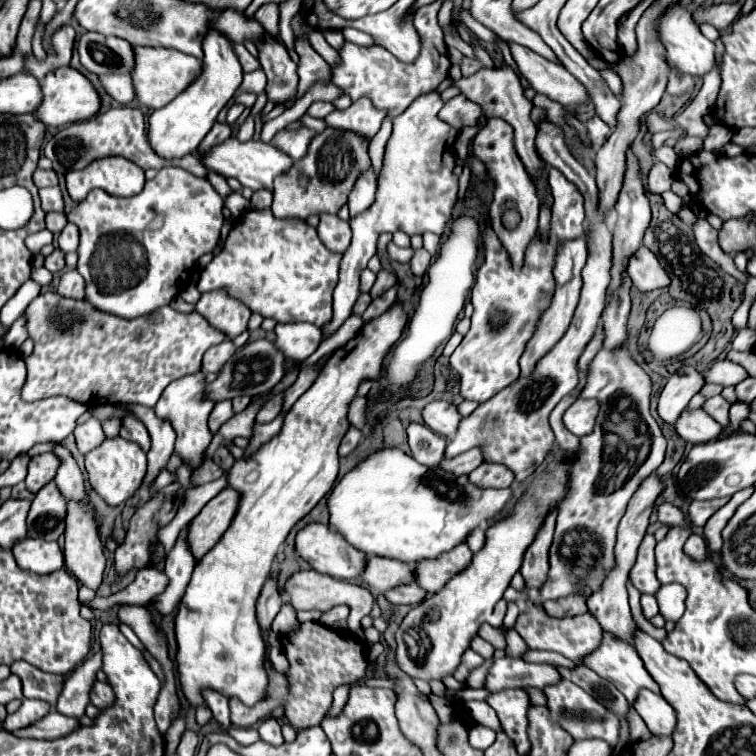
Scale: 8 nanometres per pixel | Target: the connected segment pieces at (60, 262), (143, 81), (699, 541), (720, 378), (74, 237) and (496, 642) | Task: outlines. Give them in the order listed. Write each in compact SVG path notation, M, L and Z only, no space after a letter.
M56 248L56 250L46 258L44 266L46 266L52 274L56 274L56 272L64 270L64 252L62 252L60 248Z
M134 46L134 72L130 72L136 100L148 108L162 108L172 102L202 70L200 60L186 56L184 52L174 52L170 48L146 48Z
M692 534L688 538L688 542L684 544L684 552L694 560L694 562L702 562L704 556L706 556L706 542L702 536L698 534Z
M720 358L720 360L716 360L710 366L710 370L704 374L704 378L706 378L706 382L716 382L716 384L722 384L722 386L732 386L732 384L738 384L744 378L748 378L748 372L738 362Z
M68 222L66 228L62 230L60 238L58 238L58 244L64 252L74 252L78 248L78 242L80 242L80 234L78 234L78 226Z
M482 624L482 628L478 628L478 636L488 640L494 648L502 648L506 646L506 640L504 640L504 634L498 630L498 628L492 628L490 624Z

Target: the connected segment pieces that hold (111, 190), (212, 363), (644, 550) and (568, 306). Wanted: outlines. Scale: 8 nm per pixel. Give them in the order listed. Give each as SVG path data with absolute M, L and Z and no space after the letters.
M112 156L96 160L80 172L66 174L66 190L74 202L82 202L94 188L102 188L112 196L134 196L144 188L144 170L130 160Z
M226 340L218 346L212 346L206 350L204 360L202 360L202 372L220 372L220 368L226 364L226 360L236 352L236 346L232 340Z
M646 534L640 548L636 564L630 570L630 582L632 586L642 594L654 594L660 588L660 582L656 578L656 560L654 560L654 546L656 540L652 534Z
M582 236L574 238L574 240L566 240L562 242L562 246L558 248L558 256L554 260L554 280L556 280L556 290L554 290L554 300L550 302L550 308L546 308L546 312L542 314L542 320L538 320L538 328L534 330L532 340L528 340L526 344L526 354L522 354L520 358L520 368L522 368L522 376L528 376L536 362L564 336L564 332L568 330L568 324L574 316L576 304L578 304L578 296L580 296L580 288L582 288L582 278L580 272L586 264L588 258L588 250L586 250L586 240Z

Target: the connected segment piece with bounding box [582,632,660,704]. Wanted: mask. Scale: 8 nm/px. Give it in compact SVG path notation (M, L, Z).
M604 632L604 640L600 648L596 648L590 656L584 656L582 664L586 664L596 674L602 674L604 680L612 682L632 704L640 692L640 688L648 688L652 692L660 692L658 684L650 678L640 660L638 652L632 644L618 636L610 636Z

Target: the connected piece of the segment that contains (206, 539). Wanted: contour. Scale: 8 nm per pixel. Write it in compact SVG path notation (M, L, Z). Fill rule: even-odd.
M224 488L190 522L188 544L196 560L200 560L228 530L238 510L238 500L240 500L240 492L236 492L234 488Z

